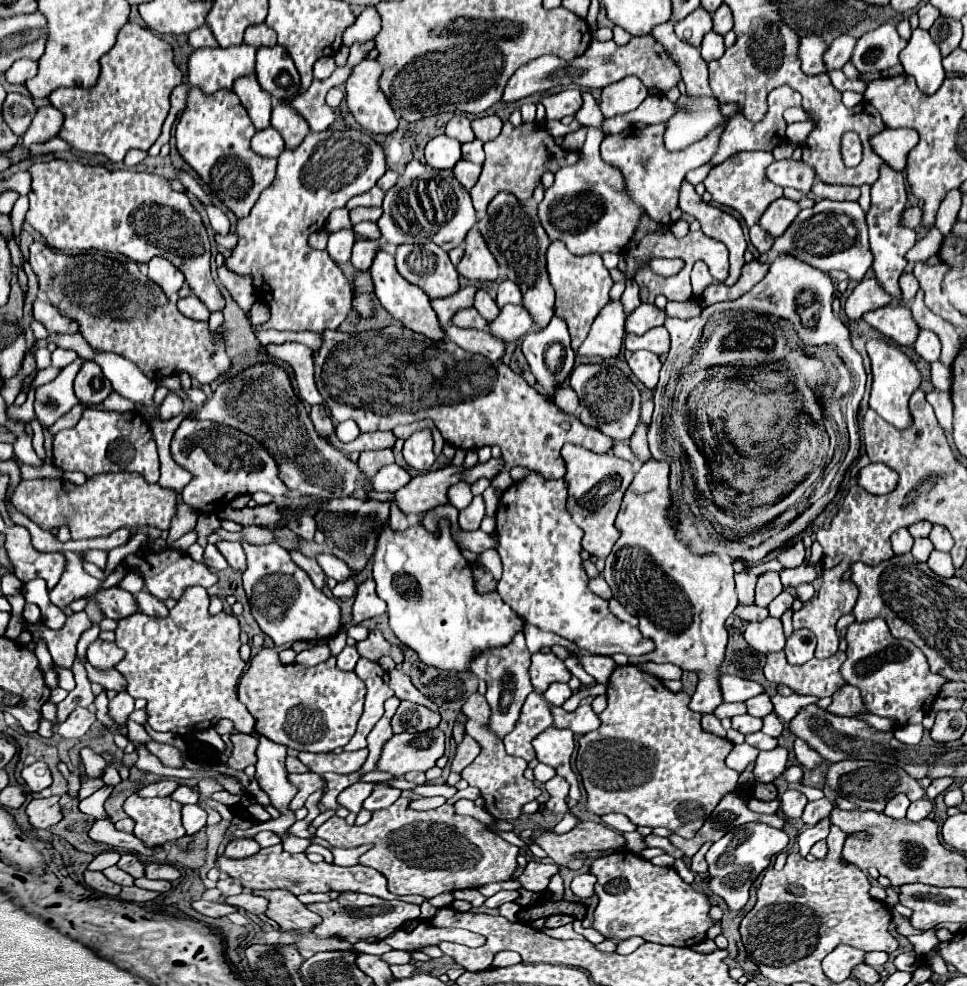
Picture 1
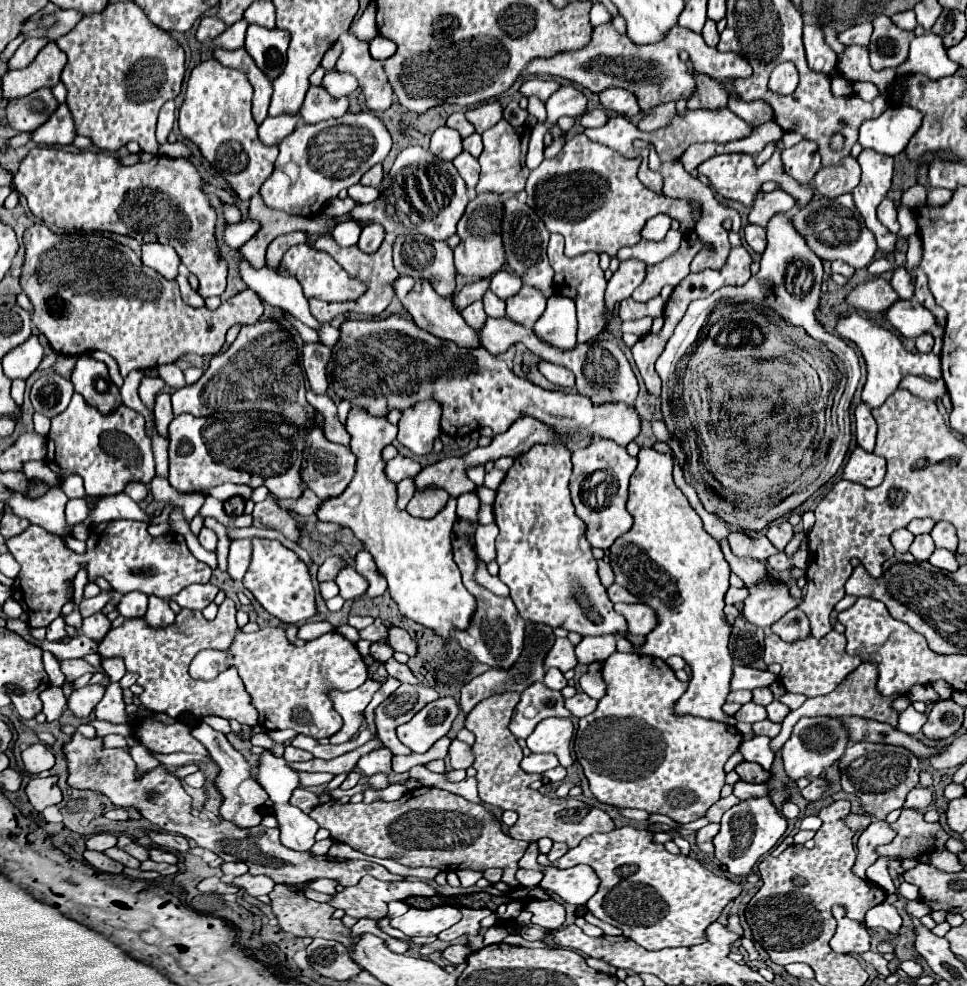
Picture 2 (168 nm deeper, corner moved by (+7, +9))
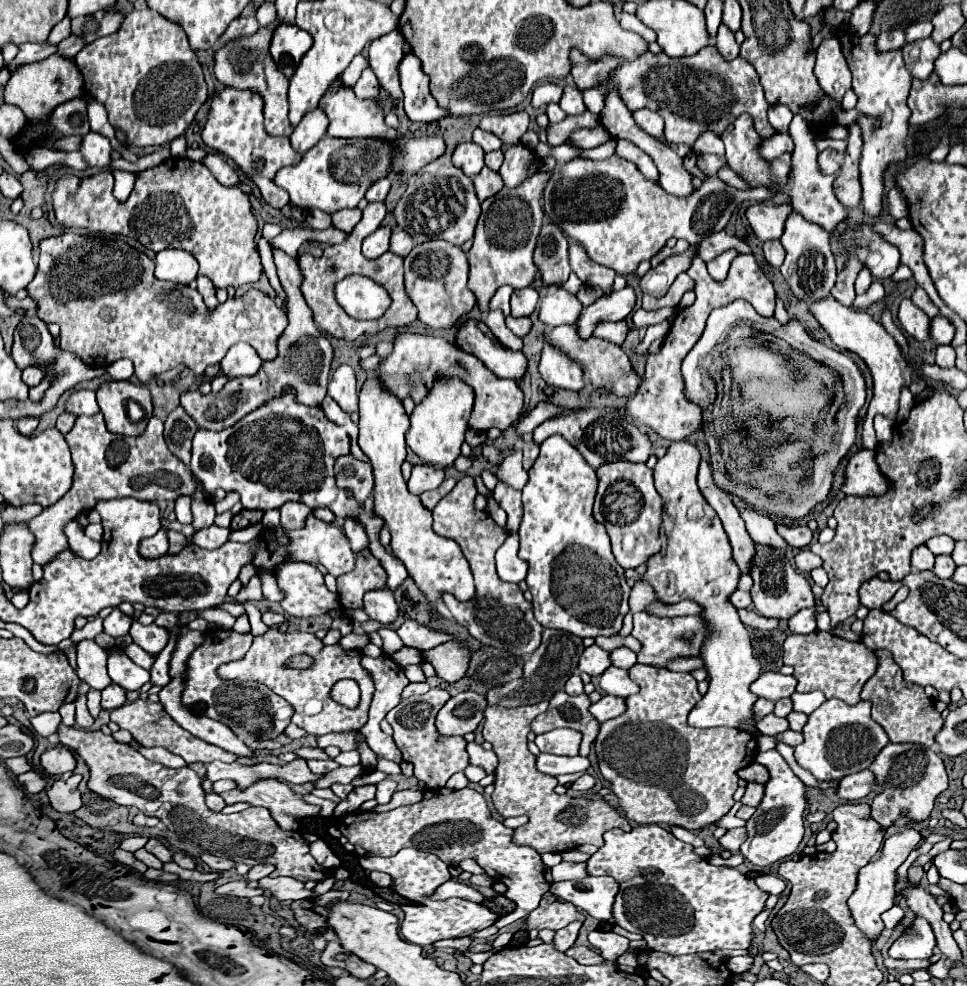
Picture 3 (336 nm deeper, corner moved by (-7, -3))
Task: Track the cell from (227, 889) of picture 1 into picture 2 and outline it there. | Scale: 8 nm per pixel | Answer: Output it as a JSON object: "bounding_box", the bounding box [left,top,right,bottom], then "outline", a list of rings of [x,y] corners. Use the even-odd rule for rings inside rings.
{"bounding_box":[220,862,248,876],"outline":[[[224,862],[224,864],[220,866],[220,870],[222,870],[224,874],[228,874],[228,876],[242,876],[244,872],[248,872],[248,870],[246,870],[246,864],[240,864],[240,862]]]}

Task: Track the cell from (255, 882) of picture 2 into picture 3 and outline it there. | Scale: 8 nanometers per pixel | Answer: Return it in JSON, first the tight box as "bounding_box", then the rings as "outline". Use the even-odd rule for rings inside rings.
{"bounding_box":[254,876,335,902],"outline":[[[278,876],[278,878],[262,878],[258,880],[254,886],[262,888],[262,890],[270,890],[280,902],[294,902],[294,900],[315,899],[321,896],[326,890],[331,890],[335,878],[333,876],[326,880],[317,882],[314,891],[306,890],[304,884],[296,878],[284,878],[284,876]]]}

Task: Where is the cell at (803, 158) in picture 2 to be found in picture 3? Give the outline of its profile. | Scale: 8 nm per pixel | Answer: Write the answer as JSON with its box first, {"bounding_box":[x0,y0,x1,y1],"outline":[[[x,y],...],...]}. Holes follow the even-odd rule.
{"bounding_box":[818,148,842,174],"outline":[[[826,148],[818,156],[818,164],[820,164],[820,168],[822,168],[824,174],[834,174],[842,166],[842,158],[840,158],[840,154],[836,150]]]}

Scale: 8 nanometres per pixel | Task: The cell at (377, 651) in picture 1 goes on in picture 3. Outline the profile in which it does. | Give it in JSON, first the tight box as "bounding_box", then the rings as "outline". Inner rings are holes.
{"bounding_box":[422,640,472,682],"outline":[[[452,640],[448,644],[442,644],[440,648],[422,652],[422,658],[430,662],[436,668],[438,676],[448,682],[458,682],[466,676],[470,656],[472,650],[462,640]]]}

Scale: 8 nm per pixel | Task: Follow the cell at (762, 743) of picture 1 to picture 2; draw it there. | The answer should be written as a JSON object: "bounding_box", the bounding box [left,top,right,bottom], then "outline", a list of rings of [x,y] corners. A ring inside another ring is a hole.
{"bounding_box":[752,720,780,738],"outline":[[[760,720],[760,722],[756,722],[756,724],[752,726],[752,730],[754,730],[756,736],[774,738],[774,736],[778,736],[778,732],[780,732],[780,724],[770,722],[770,720]]]}

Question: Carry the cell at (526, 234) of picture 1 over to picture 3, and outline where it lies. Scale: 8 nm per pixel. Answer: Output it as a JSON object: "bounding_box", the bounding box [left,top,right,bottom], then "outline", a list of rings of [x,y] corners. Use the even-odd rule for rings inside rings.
{"bounding_box":[534,224,570,286],"outline":[[[546,224],[542,228],[536,252],[534,252],[536,266],[540,268],[542,280],[550,286],[562,286],[570,276],[568,264],[568,240],[564,232],[554,226]]]}

